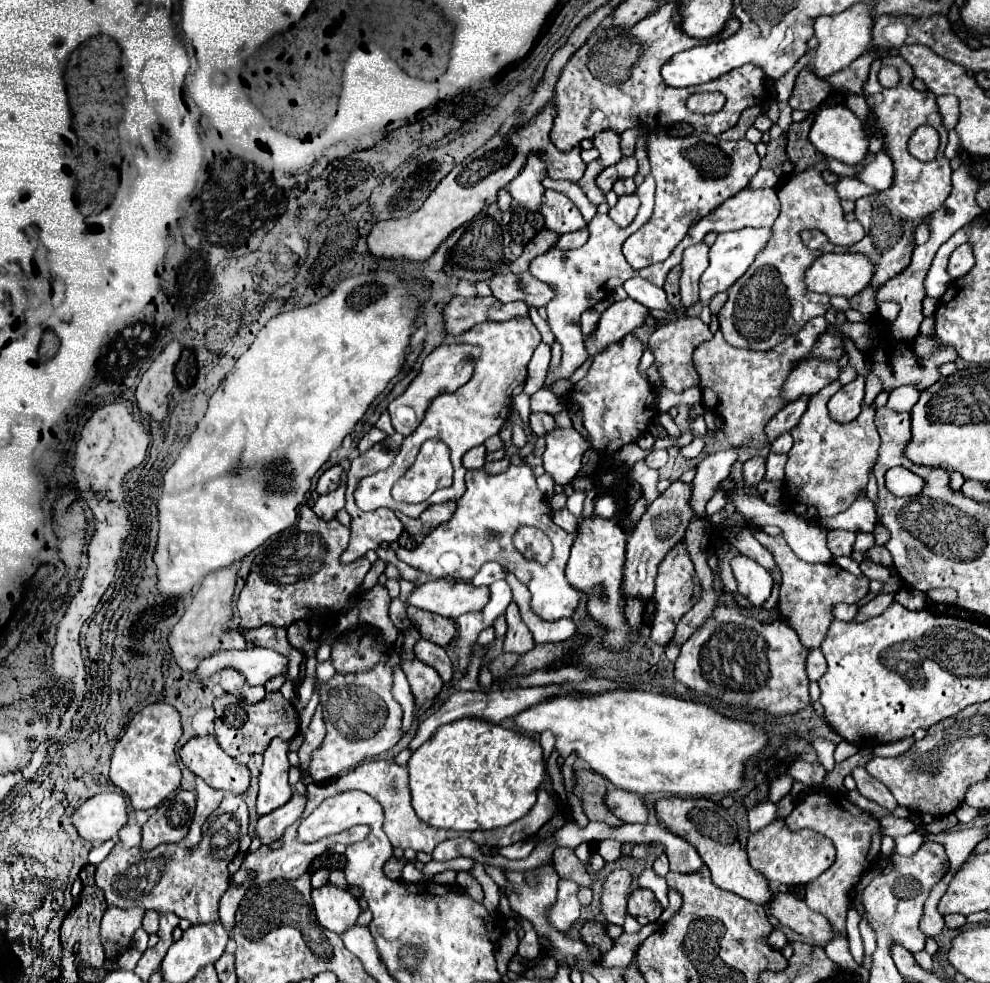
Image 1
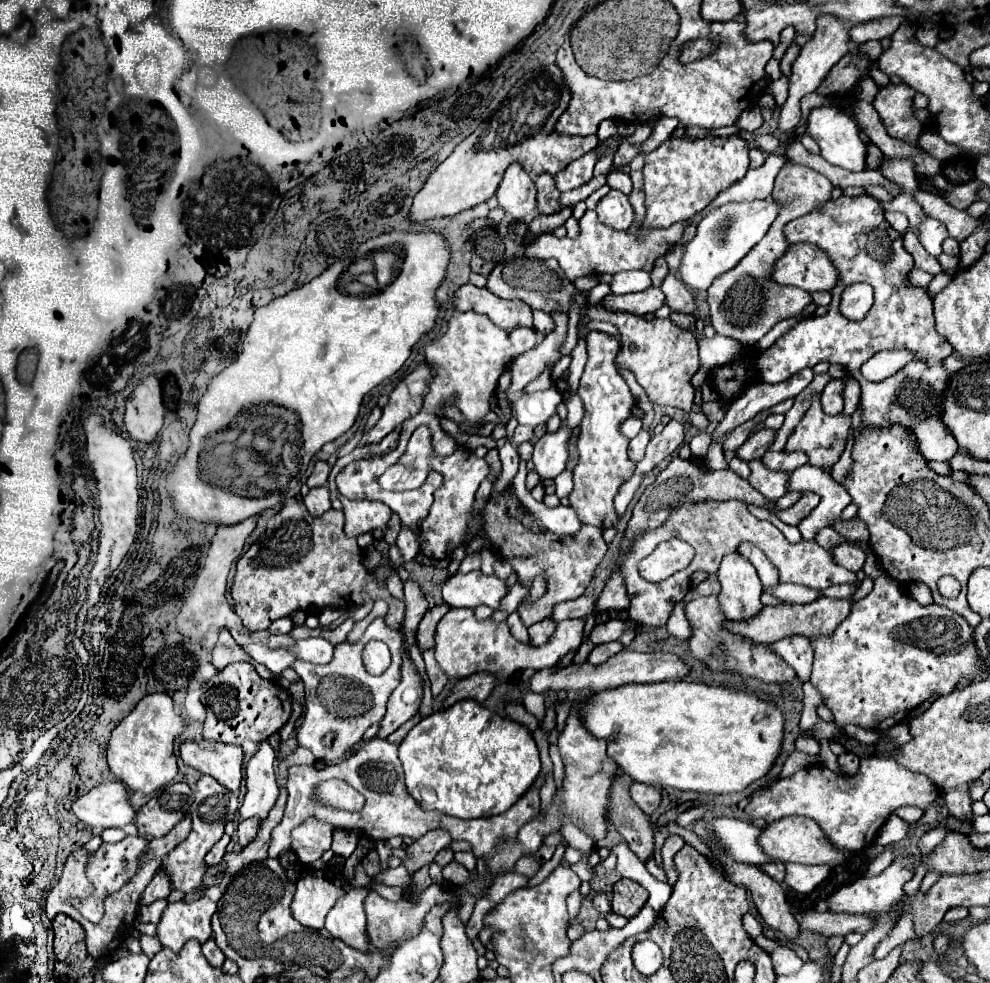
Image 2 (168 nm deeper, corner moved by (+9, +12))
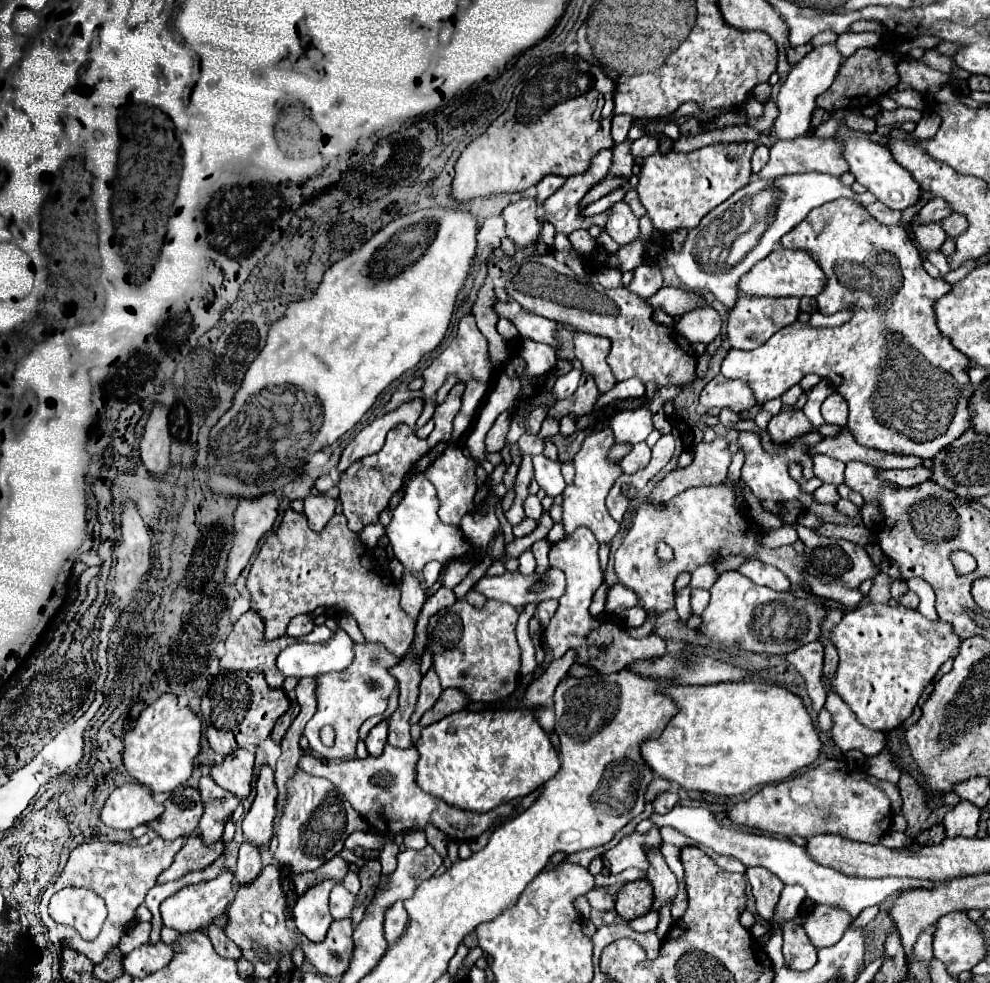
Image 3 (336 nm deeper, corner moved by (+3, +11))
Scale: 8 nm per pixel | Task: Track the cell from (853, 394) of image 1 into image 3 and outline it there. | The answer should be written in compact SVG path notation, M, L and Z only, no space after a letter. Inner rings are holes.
M832 393L830 397L826 397L826 401L822 403L822 417L826 423L832 425L846 425L848 423L848 405L846 399L840 393Z

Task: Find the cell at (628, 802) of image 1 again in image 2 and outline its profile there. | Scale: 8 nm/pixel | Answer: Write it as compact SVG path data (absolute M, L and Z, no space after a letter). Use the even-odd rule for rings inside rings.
M632 784L630 796L644 814L652 814L660 804L660 790L652 788L648 784Z

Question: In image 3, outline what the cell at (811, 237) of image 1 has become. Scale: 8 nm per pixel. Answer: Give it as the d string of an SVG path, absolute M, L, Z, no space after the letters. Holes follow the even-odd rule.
M838 199L826 205L820 205L818 209L812 209L806 217L806 221L798 223L790 233L786 233L782 237L782 247L784 249L804 249L810 253L810 257L820 265L820 269L826 273L826 287L822 289L820 295L816 295L816 303L818 303L818 311L822 315L832 315L838 311L844 311L846 307L852 309L852 319L840 327L832 327L832 329L814 329L808 323L799 321L786 326L777 333L774 337L770 337L764 345L752 349L752 351L740 351L740 349L730 349L726 359L722 361L722 375L728 379L740 379L746 381L754 393L754 399L758 403L770 401L774 397L780 397L784 391L788 391L792 385L800 383L800 379L808 373L816 373L822 379L828 379L834 389L848 401L850 407L850 417L848 417L848 431L852 433L852 437L864 445L864 447L872 447L884 453L896 453L896 455L912 455L912 457L922 457L922 459L932 459L938 451L942 451L946 445L950 445L954 439L958 439L966 427L970 427L970 411L968 411L968 401L972 395L972 383L968 379L968 369L970 369L970 359L960 353L958 349L954 349L954 345L950 343L948 337L944 337L940 333L940 329L936 327L934 321L934 301L942 295L946 295L950 291L950 283L946 283L944 279L932 279L924 267L922 267L922 257L918 247L912 243L912 239L908 237L906 229L900 225L882 225L878 223L870 213L866 213L866 209L850 199Z

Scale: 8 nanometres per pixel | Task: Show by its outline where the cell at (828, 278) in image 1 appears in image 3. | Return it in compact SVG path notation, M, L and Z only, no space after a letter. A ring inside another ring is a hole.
M774 249L766 259L756 263L740 281L738 293L750 297L816 297L826 283L826 275L812 261L806 251L800 249Z

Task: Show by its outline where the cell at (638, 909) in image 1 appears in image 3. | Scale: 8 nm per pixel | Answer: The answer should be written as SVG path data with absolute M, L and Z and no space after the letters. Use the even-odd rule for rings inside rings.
M638 879L620 887L618 897L616 897L616 913L622 919L632 921L636 917L646 915L652 907L652 901L654 901L654 895L652 895L650 881Z

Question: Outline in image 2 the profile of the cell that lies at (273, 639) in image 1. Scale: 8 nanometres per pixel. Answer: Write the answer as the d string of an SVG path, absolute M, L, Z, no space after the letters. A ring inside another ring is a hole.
M280 618L280 620L276 620L276 622L270 624L268 632L270 634L288 634L292 628L294 628L294 624L292 624L290 618Z

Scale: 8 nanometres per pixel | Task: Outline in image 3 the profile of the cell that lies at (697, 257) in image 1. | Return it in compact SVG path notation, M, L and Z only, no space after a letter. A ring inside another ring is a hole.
M706 305L706 309L694 309L694 313L682 315L682 319L678 319L674 327L690 343L708 345L720 333L722 319L712 307Z

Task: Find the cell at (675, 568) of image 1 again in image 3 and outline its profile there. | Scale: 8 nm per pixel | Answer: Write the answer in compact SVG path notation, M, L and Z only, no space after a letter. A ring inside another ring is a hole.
M714 485L714 487L694 487L694 489L688 489L684 493L680 493L678 497L674 497L674 501L670 501L670 505L662 507L662 505L642 505L634 517L634 523L632 523L632 529L628 531L628 535L624 537L622 545L618 547L616 555L614 555L614 569L616 569L616 575L618 575L618 581L630 589L634 589L640 597L640 605L646 609L646 611L658 611L658 613L664 613L668 609L674 607L674 579L682 573L682 571L688 571L692 573L696 567L700 565L706 565L706 563L714 563L716 559L720 557L726 557L726 555L732 555L732 553L742 553L746 557L756 557L764 563L770 563L774 567L778 567L780 571L784 571L792 583L794 589L800 589L800 587L810 587L818 597L826 597L826 599L832 599L832 601L838 601L842 603L844 607L850 607L854 609L862 599L864 595L858 591L858 589L846 589L838 583L822 583L818 581L816 577L810 577L806 571L804 571L804 565L802 565L802 555L796 555L796 551L792 547L778 547L778 549L762 549L758 543L756 543L756 537L760 535L758 527L754 521L750 521L746 515L738 513L736 507L734 507L736 499L734 495L730 493L730 489L726 489L726 485ZM658 541L666 541L670 543L670 547L674 549L674 561L670 563L662 563L660 559L656 559L656 543Z

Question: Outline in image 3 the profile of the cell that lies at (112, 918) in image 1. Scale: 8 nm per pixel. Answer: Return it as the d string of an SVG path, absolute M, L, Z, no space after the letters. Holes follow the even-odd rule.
M162 837L152 839L148 845L126 845L126 843L108 843L108 841L90 841L78 845L60 873L60 877L44 889L44 893L56 893L64 887L88 887L98 893L108 907L108 917L102 925L100 935L94 941L74 941L74 949L86 957L98 957L98 953L108 953L114 945L118 945L122 933L128 923L136 917L136 907L144 901L150 887L156 885L156 879L162 871L170 867L174 855L184 845L184 839L166 841Z

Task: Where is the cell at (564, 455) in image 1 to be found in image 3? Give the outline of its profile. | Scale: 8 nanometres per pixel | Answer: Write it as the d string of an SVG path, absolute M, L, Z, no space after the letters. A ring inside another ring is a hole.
M534 455L534 479L538 481L540 489L546 491L548 497L556 497L564 491L566 483L560 473L560 461L550 461L544 455Z

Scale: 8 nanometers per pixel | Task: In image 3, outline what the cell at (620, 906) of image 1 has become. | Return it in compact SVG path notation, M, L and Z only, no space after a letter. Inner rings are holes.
M602 887L590 889L586 893L586 899L590 901L592 909L598 909L598 911L612 911L614 909L614 899Z

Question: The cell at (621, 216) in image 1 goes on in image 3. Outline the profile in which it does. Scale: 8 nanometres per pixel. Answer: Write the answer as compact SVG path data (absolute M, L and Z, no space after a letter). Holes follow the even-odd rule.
M620 201L610 209L610 219L606 223L606 231L608 235L620 245L628 245L634 239L638 239L638 217L634 217L634 213L630 211L630 207Z

